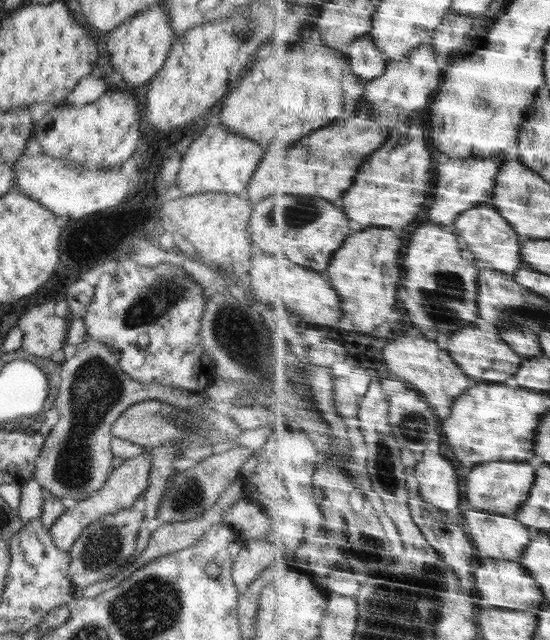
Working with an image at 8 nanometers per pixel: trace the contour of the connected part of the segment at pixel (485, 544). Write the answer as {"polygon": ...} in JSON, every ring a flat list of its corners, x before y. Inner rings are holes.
{"polygon":[[472,509,466,513,466,519,481,559,494,557,520,562,527,545,532,543,530,526,515,515]]}

